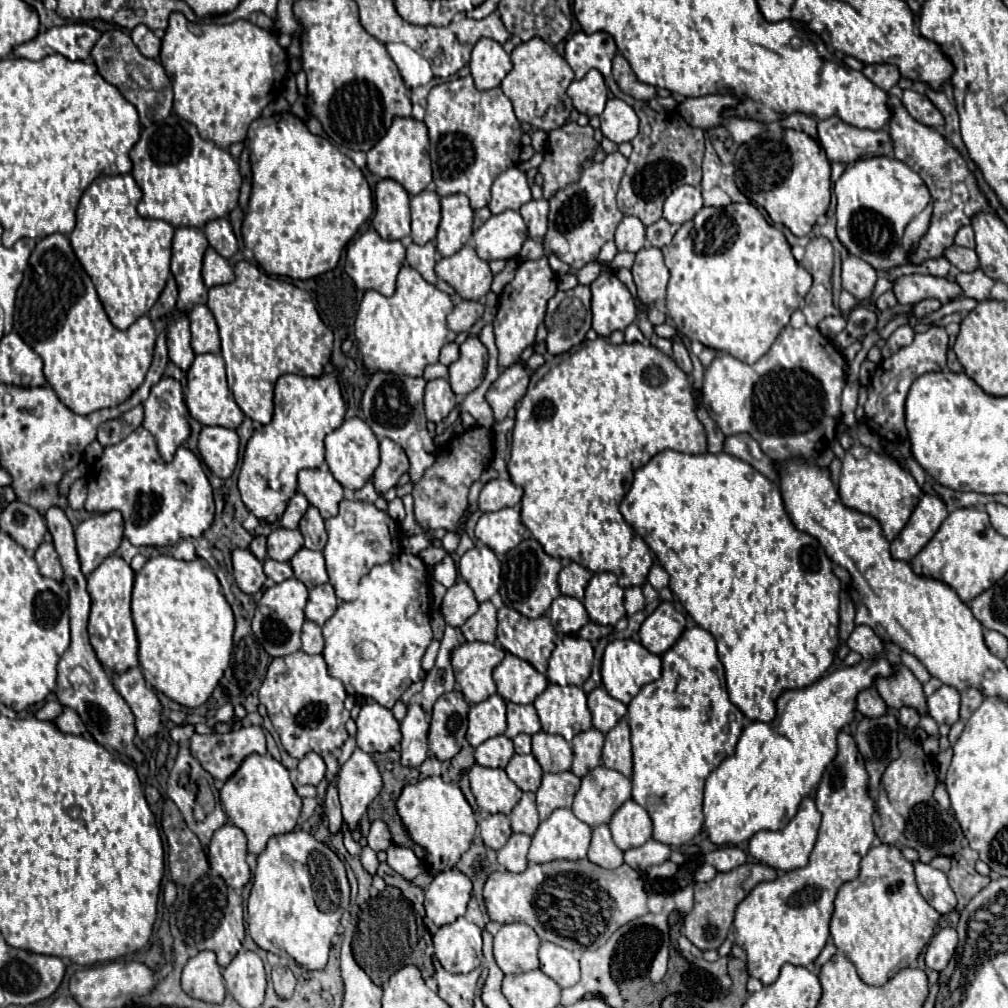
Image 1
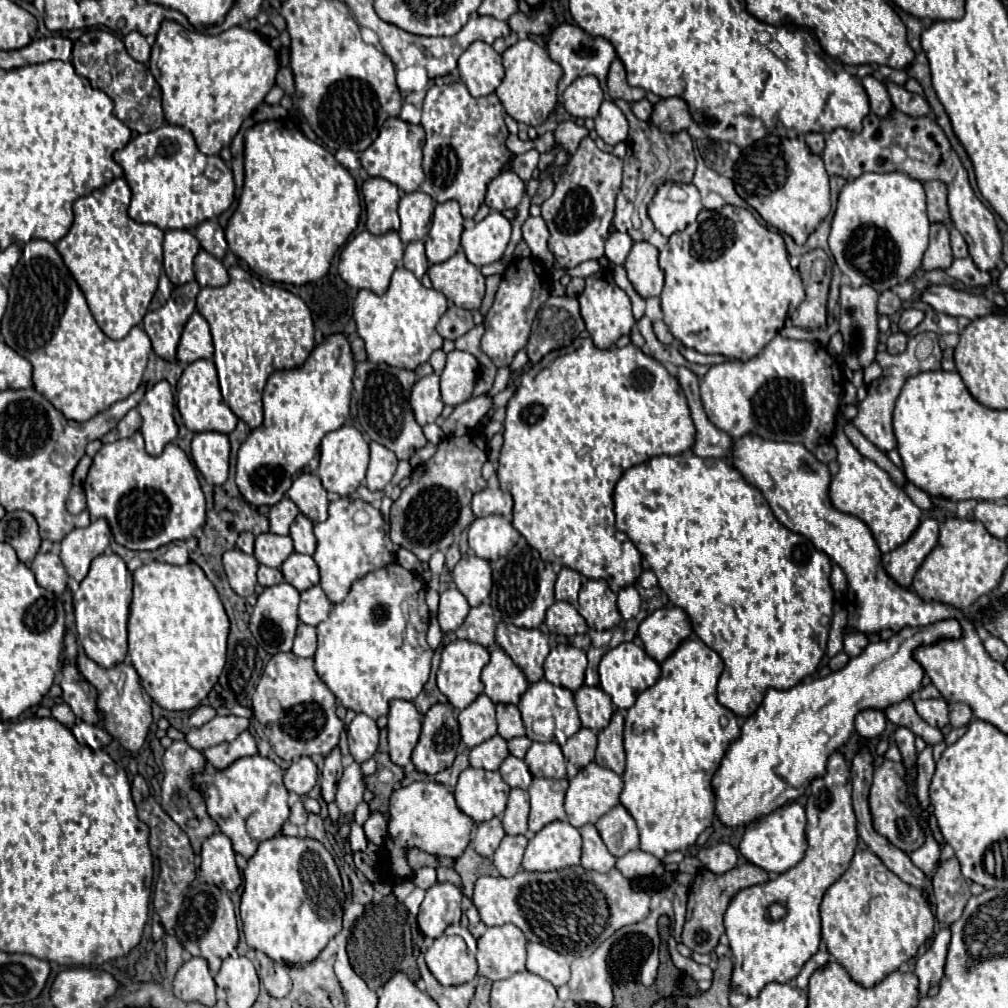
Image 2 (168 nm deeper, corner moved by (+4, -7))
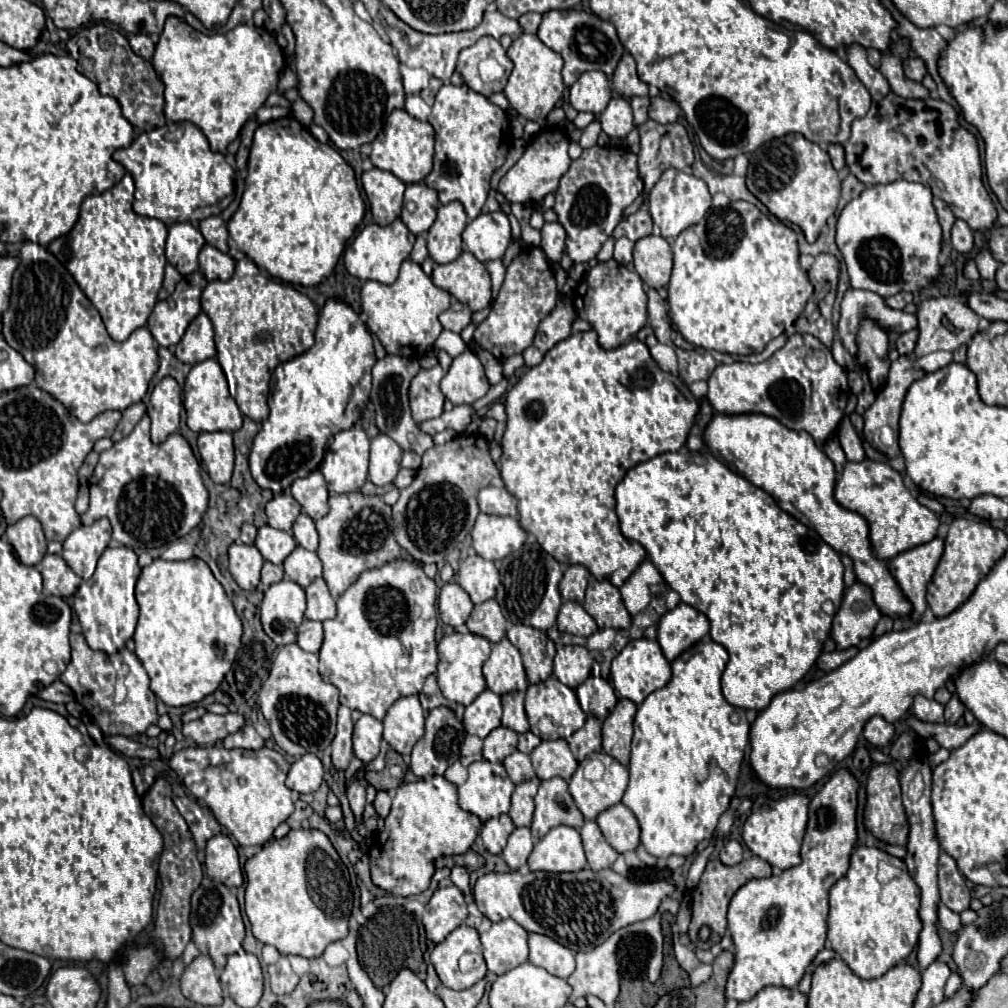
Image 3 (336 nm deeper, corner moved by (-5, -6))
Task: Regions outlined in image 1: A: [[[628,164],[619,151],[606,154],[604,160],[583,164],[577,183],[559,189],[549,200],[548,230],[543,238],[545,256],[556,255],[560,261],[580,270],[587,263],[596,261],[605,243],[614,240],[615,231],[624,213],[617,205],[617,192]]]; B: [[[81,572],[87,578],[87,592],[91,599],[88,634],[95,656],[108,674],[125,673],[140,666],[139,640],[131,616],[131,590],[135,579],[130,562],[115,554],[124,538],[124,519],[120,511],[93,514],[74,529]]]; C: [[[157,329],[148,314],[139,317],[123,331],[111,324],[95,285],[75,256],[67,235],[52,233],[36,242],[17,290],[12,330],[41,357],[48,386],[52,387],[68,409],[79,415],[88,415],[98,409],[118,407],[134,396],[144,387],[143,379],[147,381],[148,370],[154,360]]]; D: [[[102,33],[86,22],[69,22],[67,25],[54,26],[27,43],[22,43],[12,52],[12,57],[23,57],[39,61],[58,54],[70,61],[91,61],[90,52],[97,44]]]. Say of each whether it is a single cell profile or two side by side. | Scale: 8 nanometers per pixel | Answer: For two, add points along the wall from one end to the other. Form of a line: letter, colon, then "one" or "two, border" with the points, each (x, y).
A: one
B: two, border (114, 554), (112, 553), (107, 556), (86, 576)
C: one
D: one

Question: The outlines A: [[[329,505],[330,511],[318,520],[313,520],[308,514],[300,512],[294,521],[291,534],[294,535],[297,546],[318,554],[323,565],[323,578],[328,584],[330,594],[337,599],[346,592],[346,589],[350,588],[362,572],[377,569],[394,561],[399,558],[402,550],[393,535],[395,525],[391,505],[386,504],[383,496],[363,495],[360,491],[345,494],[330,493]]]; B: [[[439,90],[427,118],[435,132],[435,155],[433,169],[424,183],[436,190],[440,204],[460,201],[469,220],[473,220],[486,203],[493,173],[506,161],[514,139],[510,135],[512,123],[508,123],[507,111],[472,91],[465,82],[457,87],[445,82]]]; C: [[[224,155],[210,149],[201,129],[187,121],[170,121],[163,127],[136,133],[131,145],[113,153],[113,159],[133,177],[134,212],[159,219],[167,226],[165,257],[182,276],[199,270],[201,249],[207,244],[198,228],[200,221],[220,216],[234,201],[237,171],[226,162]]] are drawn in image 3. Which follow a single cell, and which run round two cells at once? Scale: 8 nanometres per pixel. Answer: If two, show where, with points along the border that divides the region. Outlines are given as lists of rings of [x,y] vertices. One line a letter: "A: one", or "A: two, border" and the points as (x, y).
A: two, border (315, 520), (315, 529), (318, 534), (316, 551)
B: one
C: two, border (197, 227), (191, 222), (176, 222), (168, 228)

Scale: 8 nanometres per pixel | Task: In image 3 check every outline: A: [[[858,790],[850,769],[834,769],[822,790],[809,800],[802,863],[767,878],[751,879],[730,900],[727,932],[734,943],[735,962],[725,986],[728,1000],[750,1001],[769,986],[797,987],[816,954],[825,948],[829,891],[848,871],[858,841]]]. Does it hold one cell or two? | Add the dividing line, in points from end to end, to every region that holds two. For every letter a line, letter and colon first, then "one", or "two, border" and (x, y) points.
A: one

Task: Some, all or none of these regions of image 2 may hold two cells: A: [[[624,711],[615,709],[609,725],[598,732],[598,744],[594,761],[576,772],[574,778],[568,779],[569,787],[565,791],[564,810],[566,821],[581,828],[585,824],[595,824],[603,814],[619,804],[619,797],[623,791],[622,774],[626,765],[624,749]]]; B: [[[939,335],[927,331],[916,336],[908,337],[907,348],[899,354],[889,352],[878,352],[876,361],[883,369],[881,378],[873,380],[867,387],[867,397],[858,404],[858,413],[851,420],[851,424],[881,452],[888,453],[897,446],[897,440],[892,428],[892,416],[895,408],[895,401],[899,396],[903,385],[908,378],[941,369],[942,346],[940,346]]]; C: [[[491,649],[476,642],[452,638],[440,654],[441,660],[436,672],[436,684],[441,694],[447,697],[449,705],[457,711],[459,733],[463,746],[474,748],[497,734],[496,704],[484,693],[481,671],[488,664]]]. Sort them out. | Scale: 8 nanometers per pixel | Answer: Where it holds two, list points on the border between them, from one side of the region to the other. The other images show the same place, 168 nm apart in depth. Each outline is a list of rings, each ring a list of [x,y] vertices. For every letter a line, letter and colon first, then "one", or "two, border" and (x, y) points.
A: two, border (593, 761), (607, 767), (621, 775)
B: one
C: two, border (483, 693), (481, 692), (467, 705), (457, 711)

